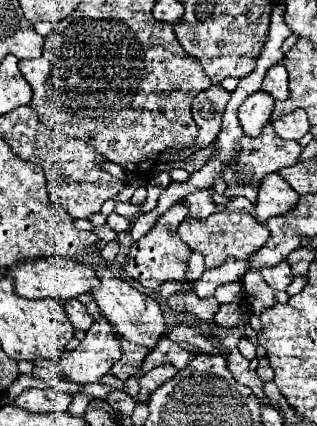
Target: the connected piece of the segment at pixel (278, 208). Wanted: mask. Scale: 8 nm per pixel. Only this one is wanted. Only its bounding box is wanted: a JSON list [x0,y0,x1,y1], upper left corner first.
[254,172,298,224]

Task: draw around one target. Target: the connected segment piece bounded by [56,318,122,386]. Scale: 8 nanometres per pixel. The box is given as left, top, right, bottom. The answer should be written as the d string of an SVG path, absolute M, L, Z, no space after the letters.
M100 318L86 332L86 338L72 352L64 352L56 364L64 370L66 380L84 386L100 382L120 356L122 350L114 326L106 318Z

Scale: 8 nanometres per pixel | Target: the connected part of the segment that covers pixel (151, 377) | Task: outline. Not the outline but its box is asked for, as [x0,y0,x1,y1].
[138,364,178,402]

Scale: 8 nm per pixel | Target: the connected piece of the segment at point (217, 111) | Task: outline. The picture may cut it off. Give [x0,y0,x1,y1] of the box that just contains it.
[192,84,230,148]

